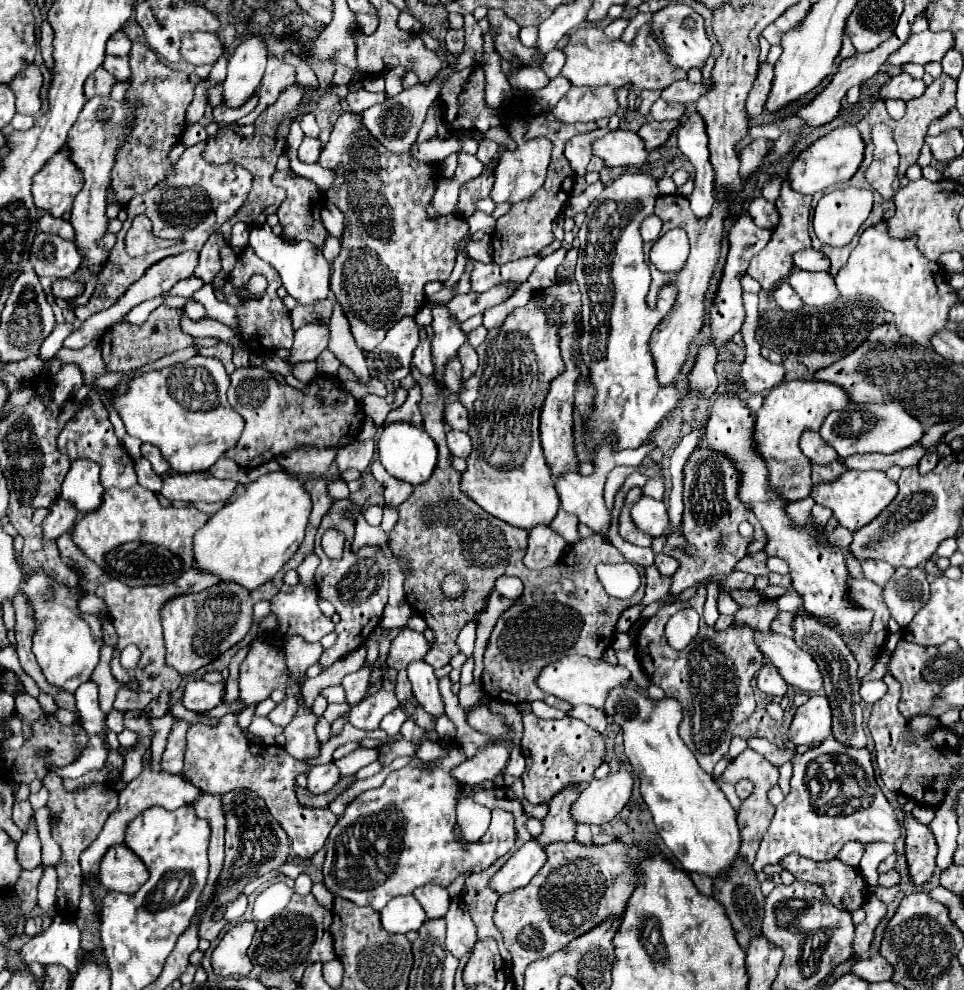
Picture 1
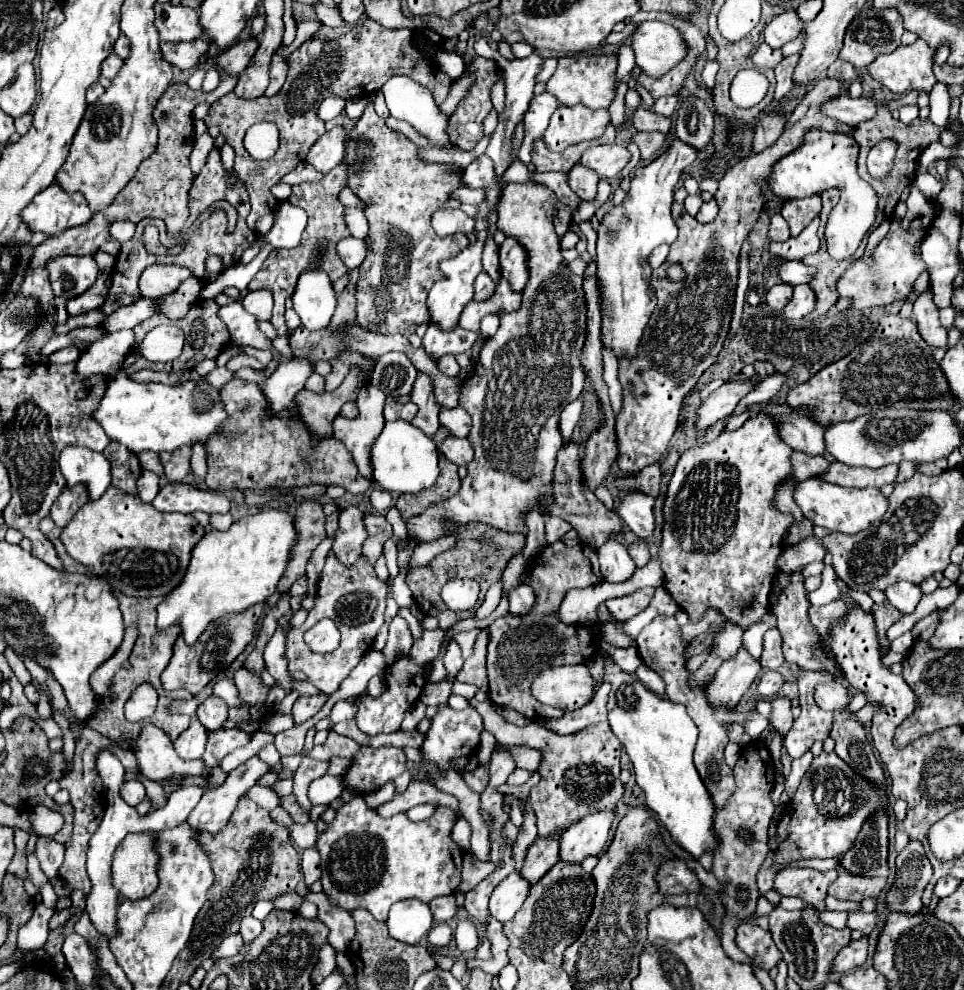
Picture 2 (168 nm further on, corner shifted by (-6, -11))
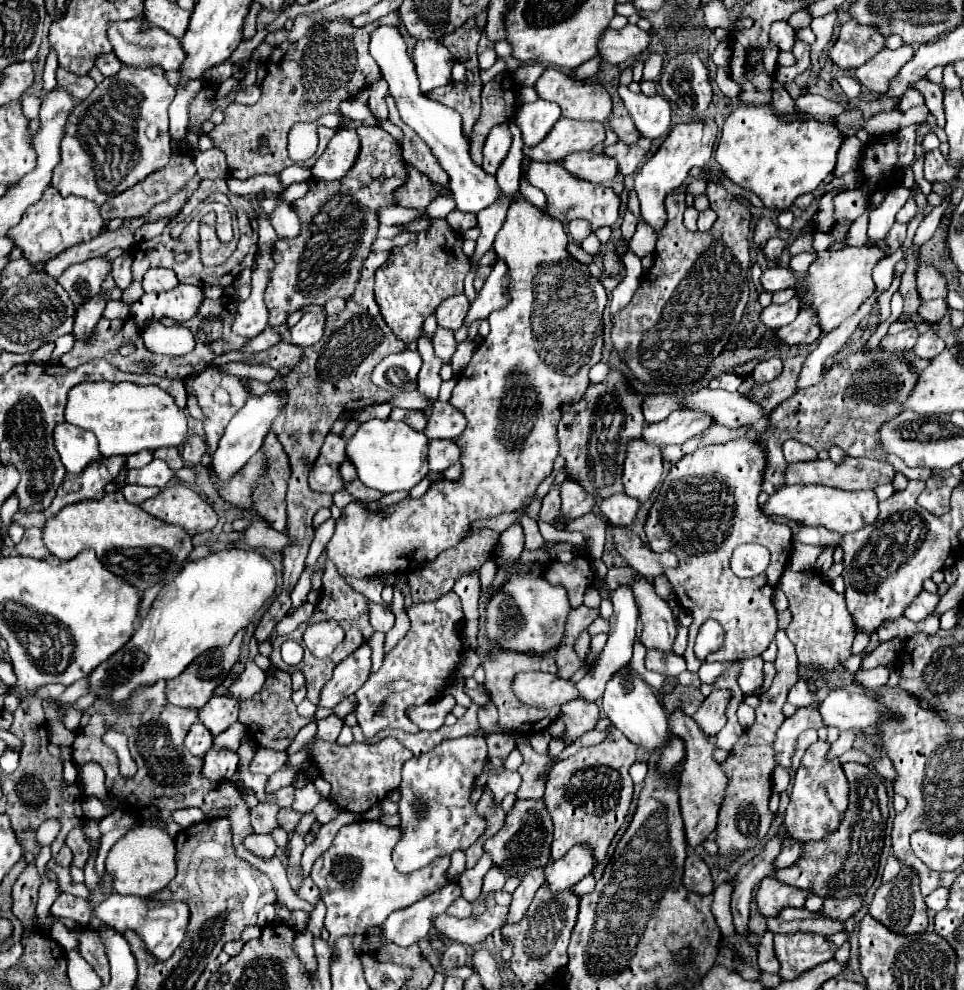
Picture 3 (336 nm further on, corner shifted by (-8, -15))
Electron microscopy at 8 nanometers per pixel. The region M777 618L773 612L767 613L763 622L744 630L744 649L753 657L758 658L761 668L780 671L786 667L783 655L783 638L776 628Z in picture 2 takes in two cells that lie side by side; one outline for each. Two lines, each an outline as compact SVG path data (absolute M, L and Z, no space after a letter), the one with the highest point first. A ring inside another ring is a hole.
M769 612L767 616L763 618L763 622L757 623L753 627L749 627L748 630L744 630L744 649L753 657L761 657L763 653L764 634L771 628L776 627L776 624L777 618L775 614Z
M773 627L766 631L763 638L763 653L758 657L761 668L766 670L780 671L786 667L785 657L783 655L783 638L781 638L778 628Z

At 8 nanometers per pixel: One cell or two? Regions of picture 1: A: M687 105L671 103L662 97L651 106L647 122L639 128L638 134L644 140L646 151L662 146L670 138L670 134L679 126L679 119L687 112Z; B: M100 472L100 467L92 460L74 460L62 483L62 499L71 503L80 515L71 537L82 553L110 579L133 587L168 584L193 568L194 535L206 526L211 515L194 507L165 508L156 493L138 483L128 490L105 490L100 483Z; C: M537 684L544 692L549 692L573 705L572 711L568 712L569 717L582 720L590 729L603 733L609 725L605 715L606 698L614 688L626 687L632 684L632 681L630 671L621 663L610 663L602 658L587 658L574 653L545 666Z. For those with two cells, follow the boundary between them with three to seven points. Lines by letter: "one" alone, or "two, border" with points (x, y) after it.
A: two, border (649, 118), (658, 121), (678, 119)
B: two, border (105, 490), (101, 506), (91, 514), (80, 516)
C: two, border (573, 706), (587, 704), (596, 707), (604, 713)

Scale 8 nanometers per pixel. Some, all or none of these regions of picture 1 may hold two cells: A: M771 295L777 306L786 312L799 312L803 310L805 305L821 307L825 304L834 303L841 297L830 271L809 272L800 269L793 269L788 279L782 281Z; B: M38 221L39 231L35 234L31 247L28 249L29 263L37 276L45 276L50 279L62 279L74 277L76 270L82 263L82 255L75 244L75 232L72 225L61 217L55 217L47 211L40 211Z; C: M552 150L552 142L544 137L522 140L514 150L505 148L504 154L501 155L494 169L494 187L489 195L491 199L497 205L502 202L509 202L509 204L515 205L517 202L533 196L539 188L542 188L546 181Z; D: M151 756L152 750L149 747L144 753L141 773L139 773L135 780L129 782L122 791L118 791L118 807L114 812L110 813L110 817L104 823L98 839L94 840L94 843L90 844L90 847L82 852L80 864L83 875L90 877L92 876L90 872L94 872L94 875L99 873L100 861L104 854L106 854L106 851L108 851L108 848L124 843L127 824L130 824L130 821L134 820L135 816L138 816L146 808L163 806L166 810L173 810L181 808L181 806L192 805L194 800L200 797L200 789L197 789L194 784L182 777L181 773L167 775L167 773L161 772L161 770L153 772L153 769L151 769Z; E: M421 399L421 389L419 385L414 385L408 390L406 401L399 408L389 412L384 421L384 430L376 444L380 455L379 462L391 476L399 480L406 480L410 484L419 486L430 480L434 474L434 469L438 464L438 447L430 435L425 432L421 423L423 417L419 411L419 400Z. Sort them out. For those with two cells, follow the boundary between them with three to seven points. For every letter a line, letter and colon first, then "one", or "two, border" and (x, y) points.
A: two, border (786, 281), (796, 293), (804, 305)
B: two, border (39, 231), (56, 233), (72, 240)
C: one
D: one
E: two, border (384, 426), (394, 421), (405, 421), (412, 425), (420, 426)

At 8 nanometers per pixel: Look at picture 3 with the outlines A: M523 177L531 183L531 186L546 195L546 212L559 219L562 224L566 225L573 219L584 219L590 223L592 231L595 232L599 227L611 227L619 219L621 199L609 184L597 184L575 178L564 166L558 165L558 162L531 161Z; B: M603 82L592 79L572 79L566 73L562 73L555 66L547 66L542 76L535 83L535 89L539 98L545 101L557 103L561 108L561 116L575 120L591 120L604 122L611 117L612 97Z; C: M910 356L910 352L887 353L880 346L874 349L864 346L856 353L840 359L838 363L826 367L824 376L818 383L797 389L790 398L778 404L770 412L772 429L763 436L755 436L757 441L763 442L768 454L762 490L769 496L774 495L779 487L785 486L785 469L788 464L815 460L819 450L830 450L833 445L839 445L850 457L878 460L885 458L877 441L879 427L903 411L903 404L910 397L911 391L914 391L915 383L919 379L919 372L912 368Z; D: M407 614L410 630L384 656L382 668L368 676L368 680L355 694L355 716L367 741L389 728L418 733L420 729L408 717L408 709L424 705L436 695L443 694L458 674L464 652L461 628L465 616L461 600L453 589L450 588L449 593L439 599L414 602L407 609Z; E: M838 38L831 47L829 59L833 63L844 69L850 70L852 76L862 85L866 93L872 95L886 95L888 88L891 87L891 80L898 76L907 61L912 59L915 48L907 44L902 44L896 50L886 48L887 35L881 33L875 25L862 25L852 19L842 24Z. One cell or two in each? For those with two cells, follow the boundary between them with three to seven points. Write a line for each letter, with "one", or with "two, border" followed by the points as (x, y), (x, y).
A: one
B: one
C: two, border (818, 450), (810, 444), (790, 437), (781, 446), (782, 455), (788, 463)
D: one
E: two, border (885, 48), (876, 52), (868, 60), (851, 71)

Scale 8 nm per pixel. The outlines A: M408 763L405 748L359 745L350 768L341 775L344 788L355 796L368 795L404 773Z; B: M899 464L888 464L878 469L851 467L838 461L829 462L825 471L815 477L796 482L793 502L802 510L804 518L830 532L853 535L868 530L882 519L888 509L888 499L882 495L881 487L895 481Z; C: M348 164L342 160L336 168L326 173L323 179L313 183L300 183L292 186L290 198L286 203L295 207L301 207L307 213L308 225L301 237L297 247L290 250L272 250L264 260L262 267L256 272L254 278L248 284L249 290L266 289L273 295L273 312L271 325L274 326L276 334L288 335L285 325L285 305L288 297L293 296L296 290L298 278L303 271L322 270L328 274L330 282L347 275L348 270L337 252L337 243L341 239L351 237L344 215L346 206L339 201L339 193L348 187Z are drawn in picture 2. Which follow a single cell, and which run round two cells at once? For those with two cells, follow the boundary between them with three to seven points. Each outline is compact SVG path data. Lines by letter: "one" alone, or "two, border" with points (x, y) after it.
A: one
B: two, border (816, 477), (841, 486), (855, 488), (875, 486), (880, 489)
C: one

